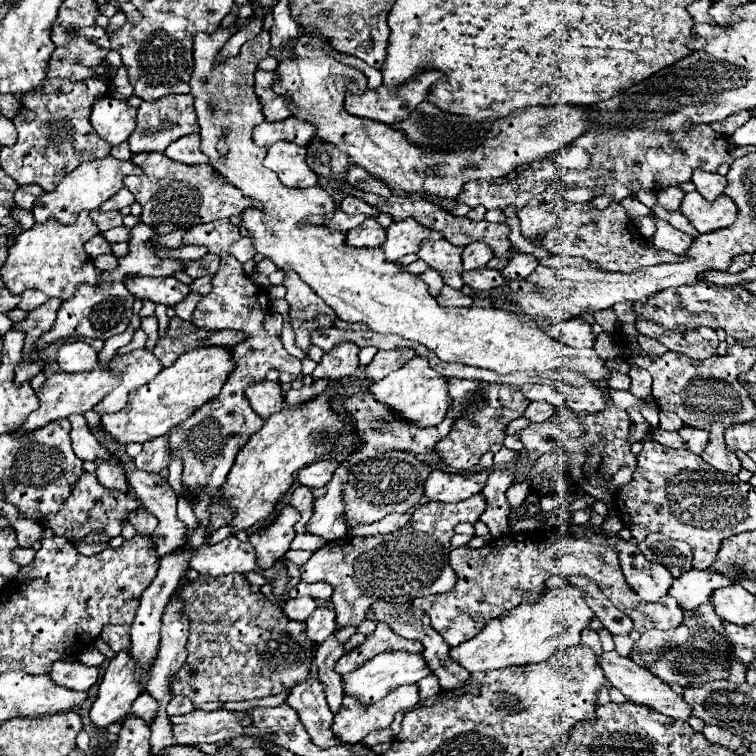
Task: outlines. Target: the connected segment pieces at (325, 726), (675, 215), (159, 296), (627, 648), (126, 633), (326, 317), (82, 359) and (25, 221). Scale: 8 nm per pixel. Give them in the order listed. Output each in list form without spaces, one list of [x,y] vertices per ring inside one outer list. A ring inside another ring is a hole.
[[[312,662],[310,678],[300,680],[288,694],[288,704],[298,712],[300,722],[304,724],[306,732],[310,734],[312,742],[318,748],[330,748],[336,746],[338,740],[330,736],[330,720],[334,714],[330,712],[330,706],[326,702],[324,686],[318,680],[318,666]]]
[[[658,204],[654,206],[654,212],[656,212],[656,216],[658,216],[658,218],[662,218],[662,220],[670,222],[674,228],[678,228],[678,230],[682,230],[682,232],[686,232],[686,234],[690,234],[692,238],[698,238],[698,236],[700,236],[700,232],[690,224],[690,220],[688,220],[682,212],[666,212],[664,208],[658,208]]]
[[[126,276],[124,278],[126,288],[130,288],[130,292],[136,298],[148,298],[152,302],[162,302],[166,306],[174,306],[178,302],[182,302],[182,298],[190,292],[190,288],[186,284],[182,284],[180,280],[176,280],[174,276]]]
[[[614,636],[614,644],[616,644],[614,650],[620,656],[628,656],[632,652],[632,646],[634,646],[634,642],[630,640],[630,636]]]
[[[108,624],[104,626],[100,638],[118,654],[130,646],[130,626],[128,624]]]
[[[286,270],[286,274],[288,280],[284,282],[284,286],[288,290],[286,300],[290,304],[290,326],[296,334],[296,346],[302,352],[308,352],[312,348],[312,332],[334,326],[336,316],[330,306],[326,306],[306,282],[302,282],[294,272]]]
[[[68,342],[58,352],[58,366],[62,372],[90,372],[98,364],[98,354],[82,342]]]
[[[14,208],[14,218],[16,218],[16,222],[20,224],[22,230],[34,226],[34,218],[32,218],[32,214],[30,214],[30,212],[22,212],[22,208]]]

